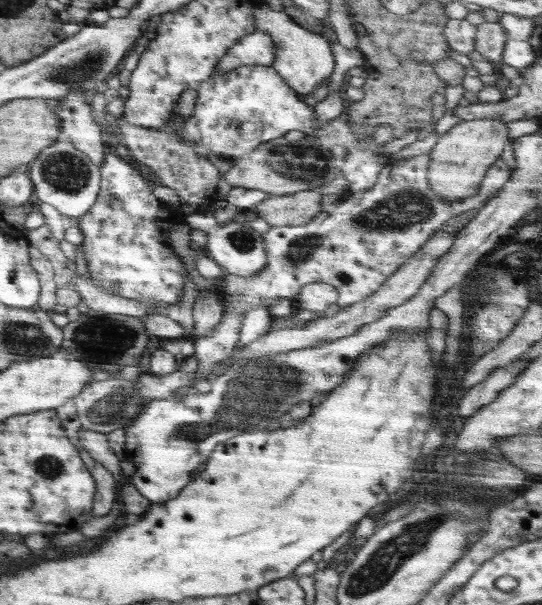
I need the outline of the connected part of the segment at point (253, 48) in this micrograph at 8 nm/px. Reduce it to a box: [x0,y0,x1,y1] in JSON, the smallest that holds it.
[216,33,276,72]

